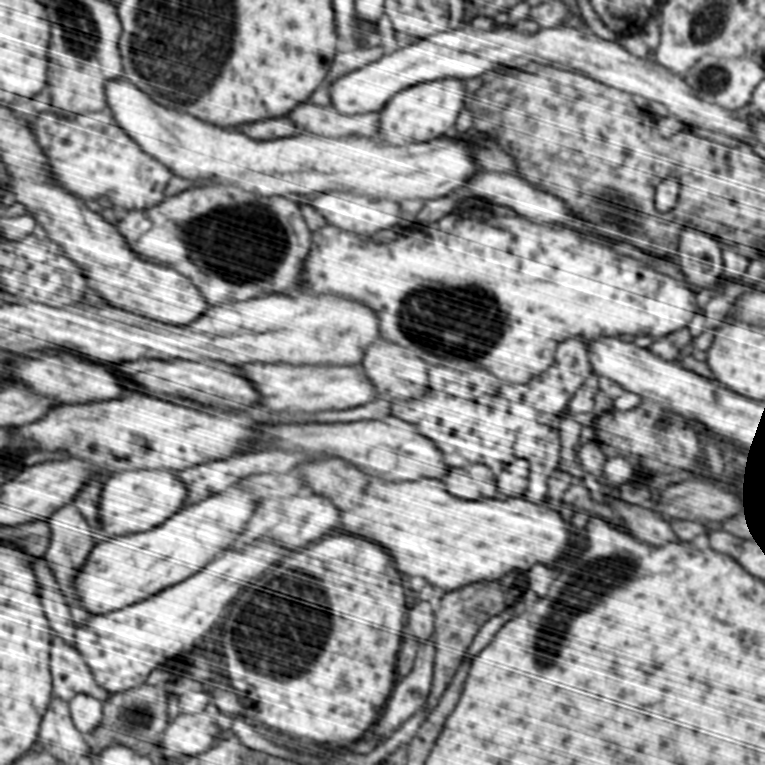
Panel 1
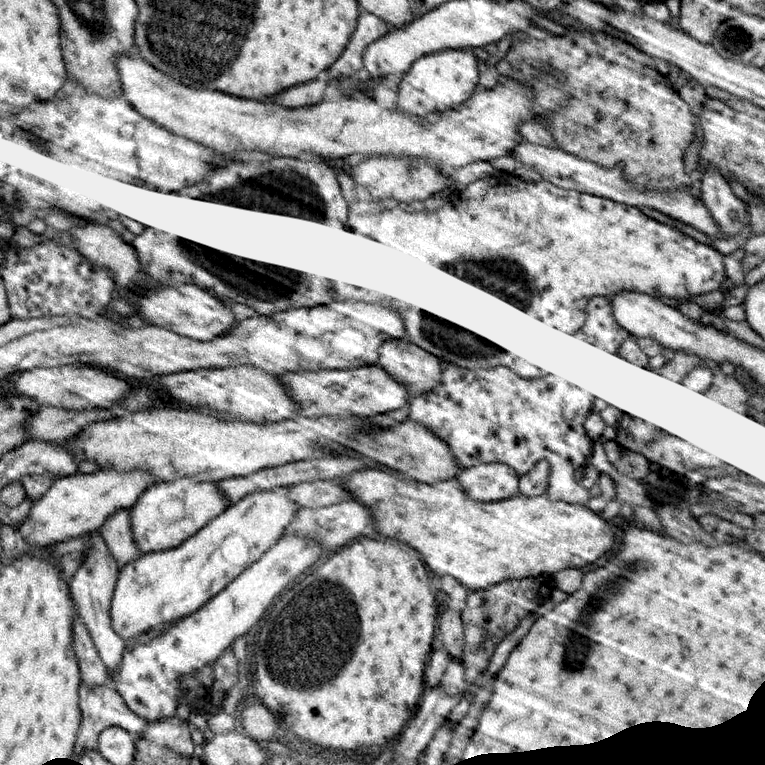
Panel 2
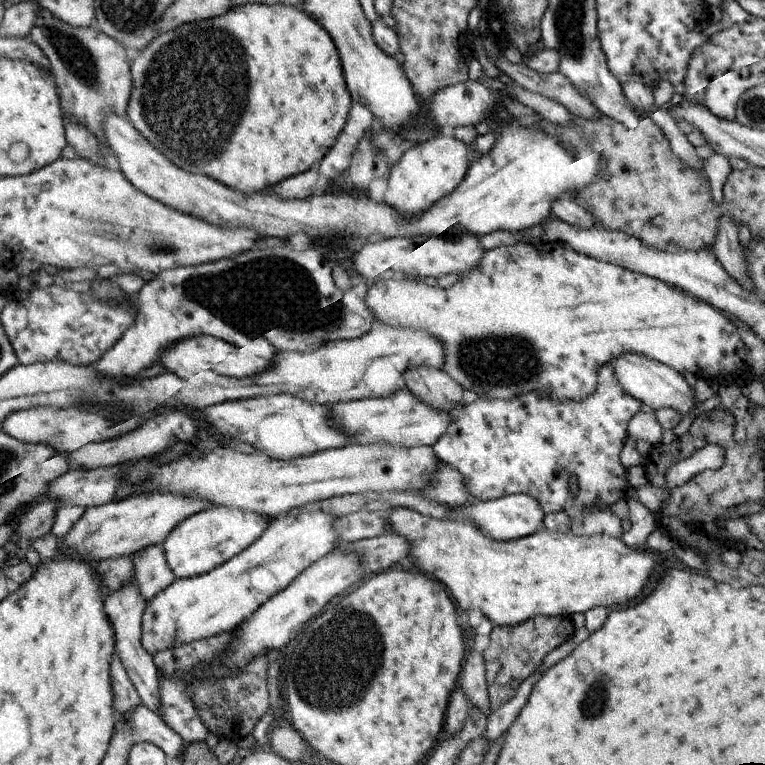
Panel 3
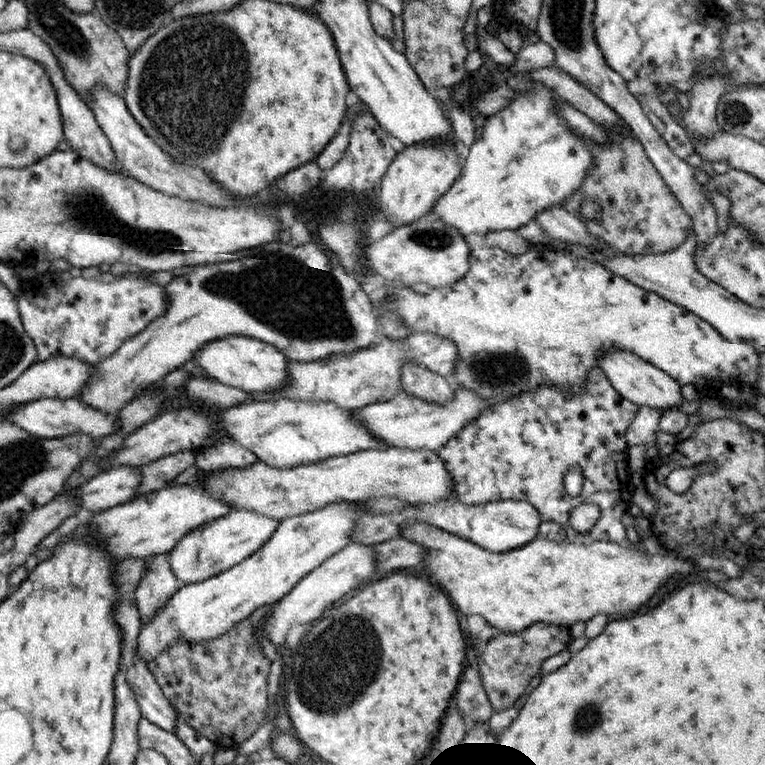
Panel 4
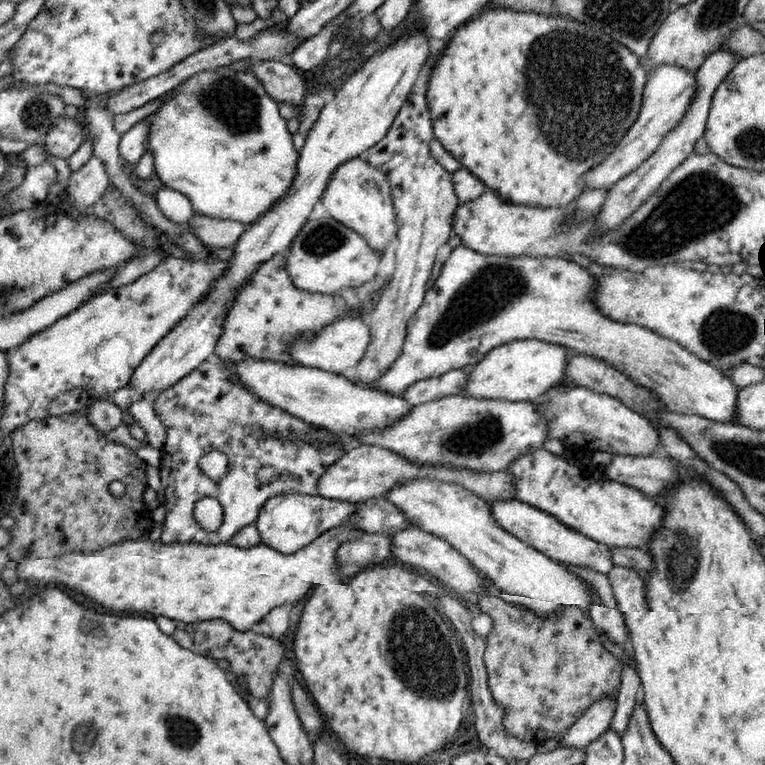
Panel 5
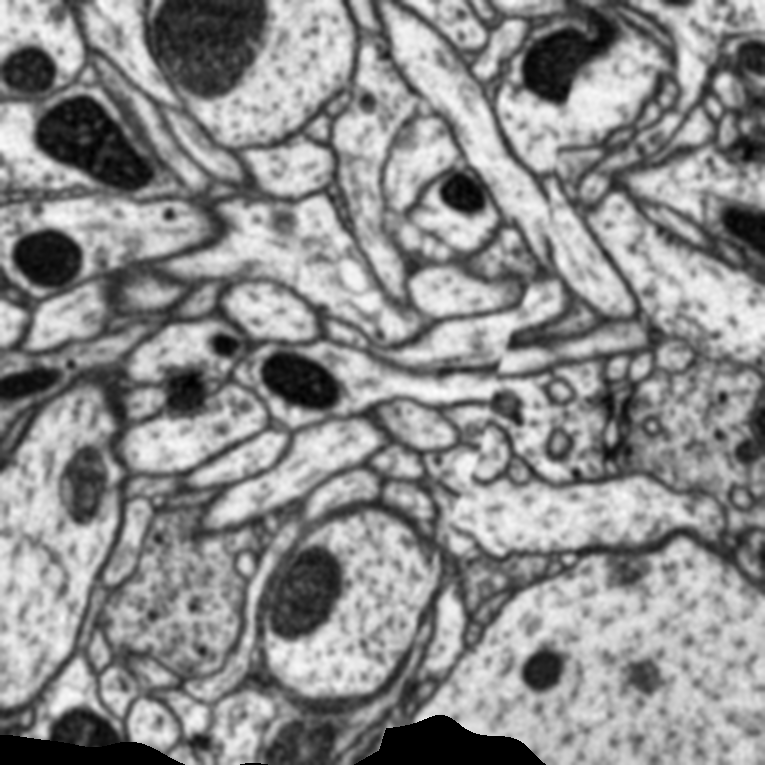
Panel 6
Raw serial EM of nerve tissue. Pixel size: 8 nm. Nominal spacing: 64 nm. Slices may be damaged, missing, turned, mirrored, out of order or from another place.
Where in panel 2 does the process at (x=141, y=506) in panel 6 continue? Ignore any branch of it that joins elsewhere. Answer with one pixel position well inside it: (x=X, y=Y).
(x=117, y=532)

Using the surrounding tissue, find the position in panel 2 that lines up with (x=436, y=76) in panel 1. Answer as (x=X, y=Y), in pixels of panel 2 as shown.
(x=459, y=43)

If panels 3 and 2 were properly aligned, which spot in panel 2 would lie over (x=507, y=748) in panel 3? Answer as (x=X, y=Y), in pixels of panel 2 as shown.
(x=483, y=710)

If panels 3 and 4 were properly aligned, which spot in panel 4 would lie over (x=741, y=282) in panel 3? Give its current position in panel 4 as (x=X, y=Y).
(x=719, y=286)

